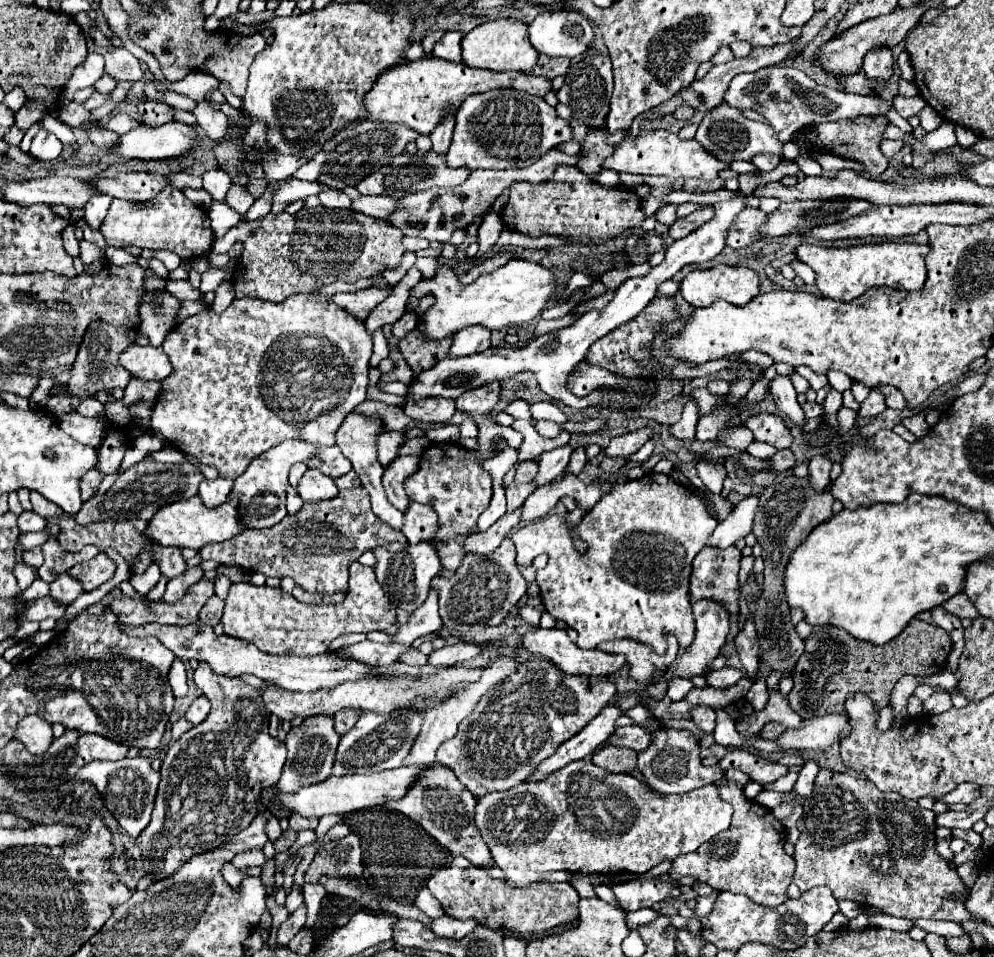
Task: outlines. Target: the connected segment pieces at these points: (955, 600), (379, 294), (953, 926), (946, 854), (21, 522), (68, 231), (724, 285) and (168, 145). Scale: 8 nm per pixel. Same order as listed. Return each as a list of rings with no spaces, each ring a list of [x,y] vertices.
[[[956,593],[954,597],[950,597],[950,601],[944,601],[940,607],[946,609],[946,611],[950,611],[952,615],[956,615],[960,619],[966,619],[966,617],[968,619],[976,619],[978,617],[976,607],[970,603],[970,599],[966,597],[966,593]]]
[[[362,289],[356,293],[336,293],[334,301],[336,305],[340,305],[340,309],[344,309],[346,313],[352,313],[358,321],[366,321],[368,315],[372,313],[372,309],[382,303],[390,293],[382,291],[382,289]]]
[[[910,919],[916,927],[928,931],[928,933],[938,933],[942,937],[960,937],[964,935],[962,927],[958,923],[950,923],[950,921],[926,921],[926,919]]]
[[[936,829],[936,853],[944,857],[944,861],[948,863],[954,859],[954,853],[950,851],[950,841],[952,841],[950,829]]]
[[[24,511],[20,517],[18,517],[18,529],[22,533],[28,533],[28,531],[40,531],[46,527],[46,519],[36,515],[34,511]]]
[[[68,225],[68,227],[64,229],[62,239],[64,239],[66,251],[68,251],[72,257],[76,257],[76,255],[78,255],[78,239],[74,237],[74,227],[72,227],[72,225]]]
[[[716,265],[688,273],[680,283],[682,297],[694,307],[708,307],[718,299],[746,305],[758,295],[758,275],[748,267]]]
[[[166,123],[160,127],[140,125],[128,133],[122,133],[118,137],[118,143],[112,147],[112,153],[122,159],[168,159],[190,151],[192,137],[194,137],[194,131],[184,123]]]

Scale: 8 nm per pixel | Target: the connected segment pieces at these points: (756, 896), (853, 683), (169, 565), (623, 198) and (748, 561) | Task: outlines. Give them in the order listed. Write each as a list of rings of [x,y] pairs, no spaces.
[[[734,783],[718,785],[720,797],[728,801],[734,807],[732,823],[726,831],[718,833],[700,849],[676,857],[674,867],[670,869],[672,877],[696,877],[702,883],[708,883],[714,889],[720,891],[732,891],[742,893],[750,897],[752,901],[768,907],[776,907],[786,901],[786,889],[792,883],[794,875],[794,859],[786,855],[784,843],[786,843],[786,827],[782,821],[778,821],[772,811],[764,805],[760,805],[756,799],[748,799],[742,791],[742,787]]]
[[[912,619],[900,635],[884,645],[858,641],[844,629],[836,627],[814,627],[804,643],[806,649],[796,663],[794,689],[788,695],[792,709],[802,719],[844,711],[844,699],[858,691],[870,695],[878,707],[884,707],[902,675],[934,675],[944,671],[952,649],[952,641],[942,627],[920,619]]]
[[[158,547],[154,561],[160,565],[160,571],[168,579],[178,577],[186,571],[186,563],[184,563],[184,559],[176,547]]]
[[[556,165],[554,175],[548,181],[540,181],[538,185],[532,185],[528,181],[514,181],[512,195],[504,205],[500,219],[508,229],[514,229],[526,237],[536,239],[542,235],[550,235],[562,239],[566,245],[572,245],[572,243],[606,243],[616,235],[622,235],[624,231],[636,225],[642,225],[646,221],[646,215],[642,211],[642,199],[638,197],[636,191],[624,187],[604,187],[600,183],[590,181],[588,175],[582,173],[578,167]]]
[[[743,556],[740,562],[739,570],[739,597],[741,597],[742,587],[744,586],[748,576],[753,570],[754,557],[753,556]]]

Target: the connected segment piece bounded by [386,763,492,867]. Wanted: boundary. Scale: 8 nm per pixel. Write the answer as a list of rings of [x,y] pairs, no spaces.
[[[434,763],[420,773],[420,781],[416,781],[416,785],[412,785],[412,789],[408,789],[400,801],[388,801],[386,807],[416,821],[450,853],[464,855],[472,865],[484,867],[488,861],[492,861],[492,855],[488,853],[488,845],[482,841],[474,823],[474,805],[476,797],[458,781],[458,777],[448,767]]]

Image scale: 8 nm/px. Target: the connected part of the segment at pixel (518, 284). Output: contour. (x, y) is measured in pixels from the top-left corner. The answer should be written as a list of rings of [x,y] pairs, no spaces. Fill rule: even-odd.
[[[436,257],[438,261],[438,273],[434,279],[422,279],[415,287],[410,291],[409,299],[420,298],[426,295],[428,292],[436,295],[436,305],[432,309],[428,309],[420,319],[410,313],[410,315],[402,315],[396,323],[394,323],[394,331],[392,331],[392,339],[390,339],[390,359],[394,361],[396,365],[396,371],[390,373],[390,375],[384,375],[386,381],[402,381],[391,382],[386,384],[386,387],[382,389],[383,392],[395,394],[399,396],[407,395],[407,386],[404,383],[410,383],[408,379],[412,379],[412,371],[408,369],[406,361],[394,353],[394,347],[396,347],[396,341],[402,339],[412,327],[418,325],[418,329],[424,331],[424,335],[428,337],[434,337],[434,339],[440,339],[440,337],[446,337],[450,333],[456,333],[468,325],[484,325],[488,327],[490,331],[498,331],[498,329],[504,329],[512,323],[528,323],[532,321],[534,317],[538,317],[544,307],[558,295],[558,281],[554,277],[554,273],[538,263],[532,263],[532,261],[526,261],[526,259],[510,259],[504,267],[488,273],[488,275],[482,275],[478,277],[474,283],[470,285],[460,285],[458,283],[458,277],[452,273],[450,265],[444,263],[440,257]]]

